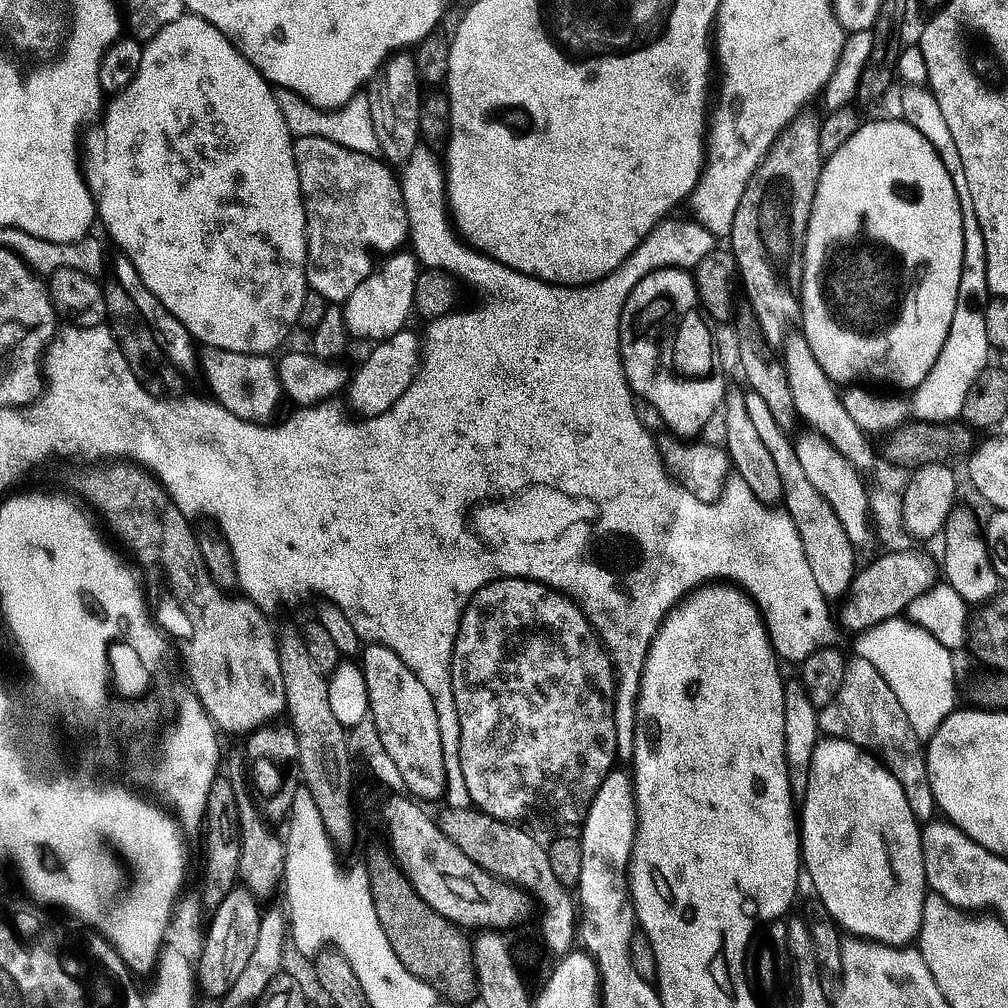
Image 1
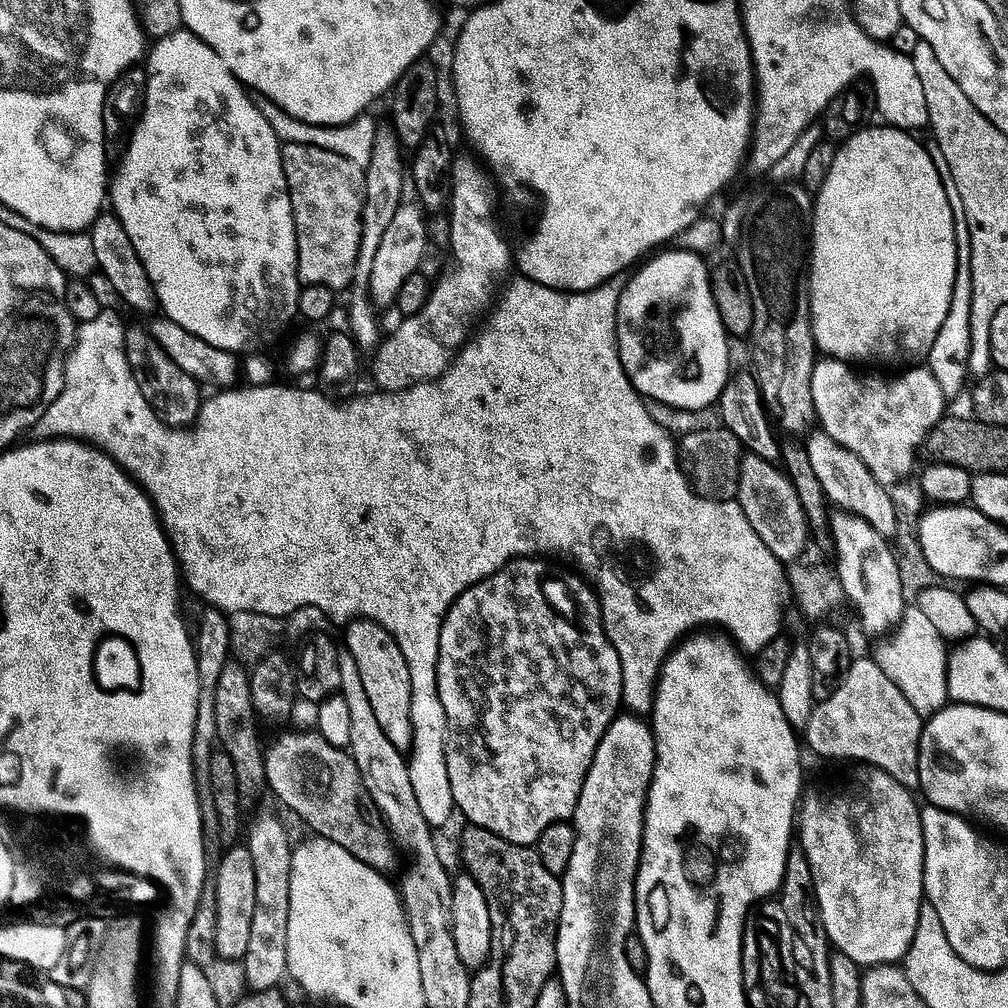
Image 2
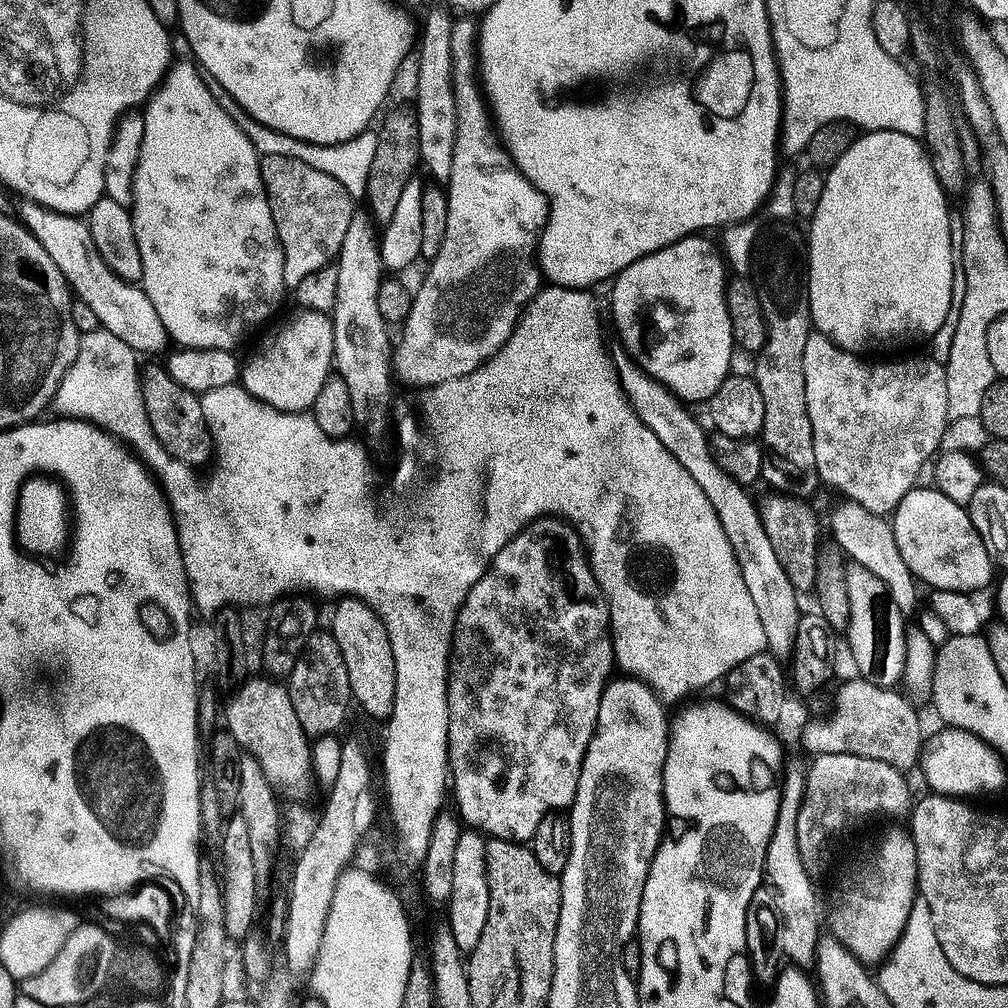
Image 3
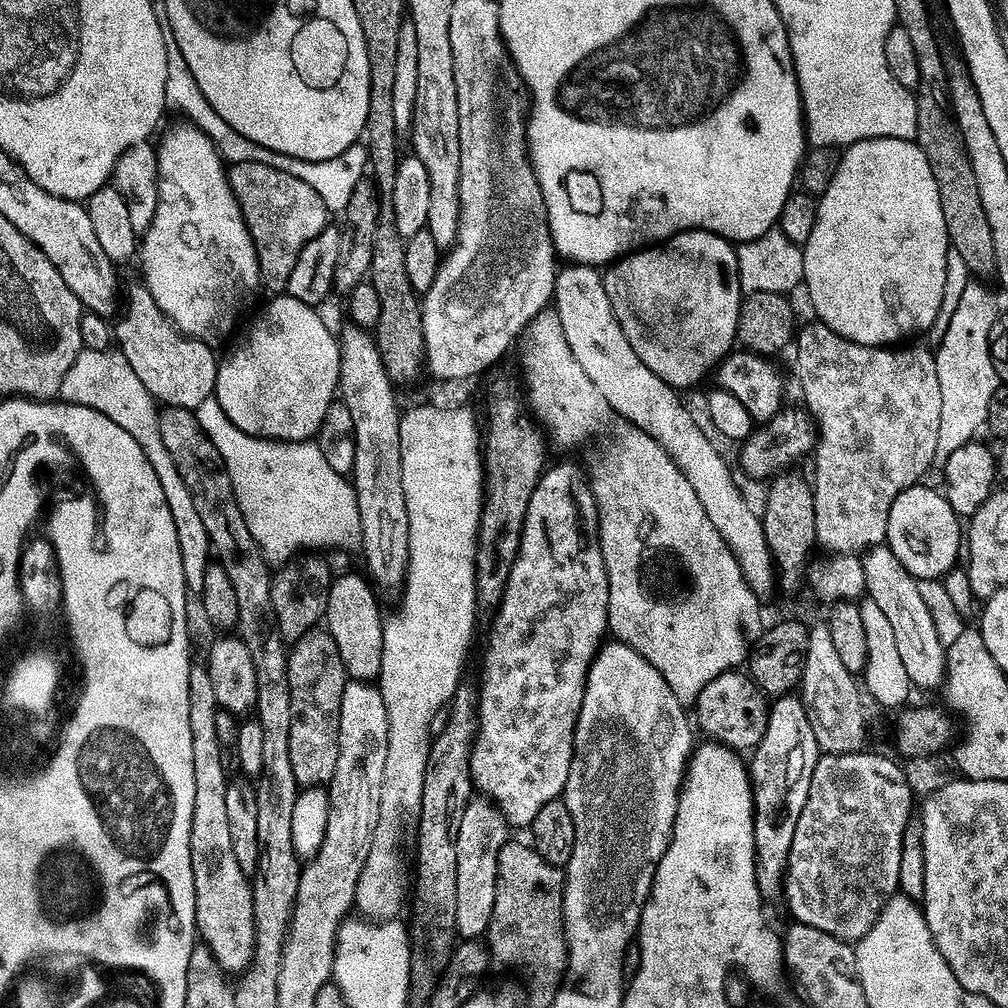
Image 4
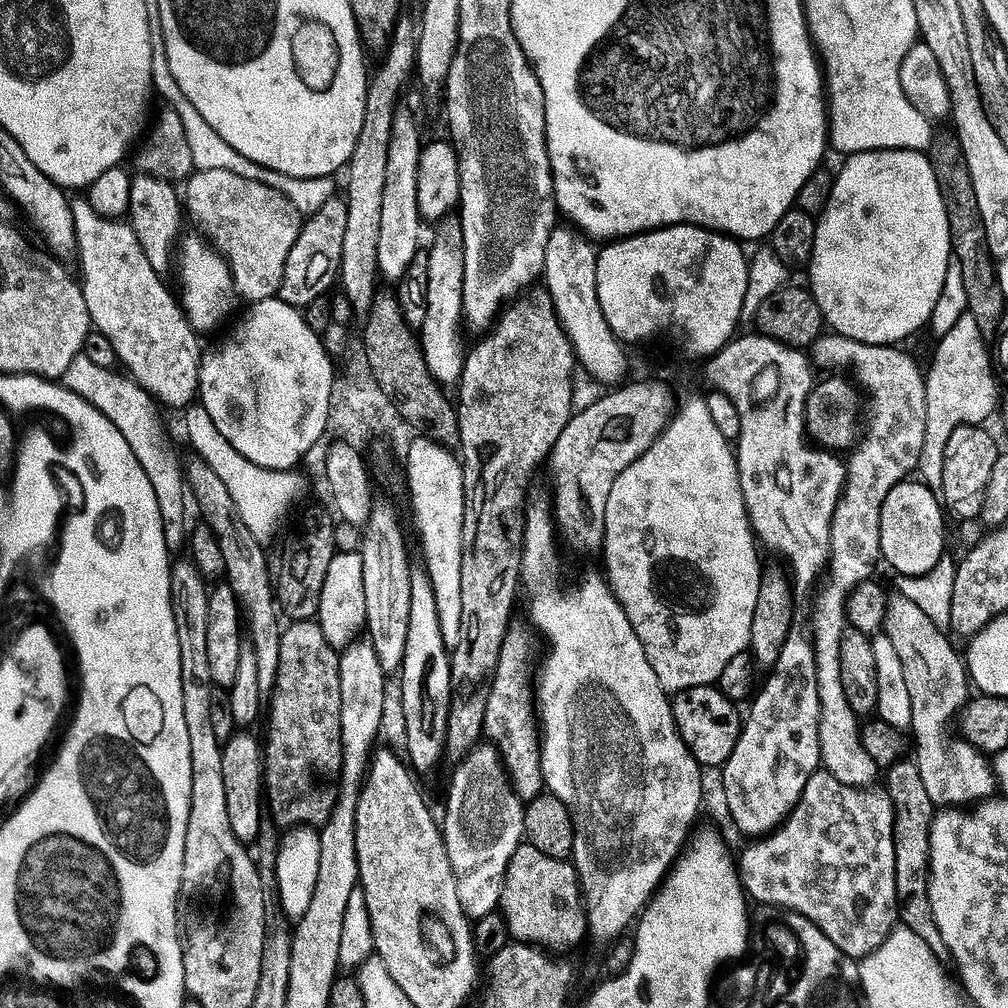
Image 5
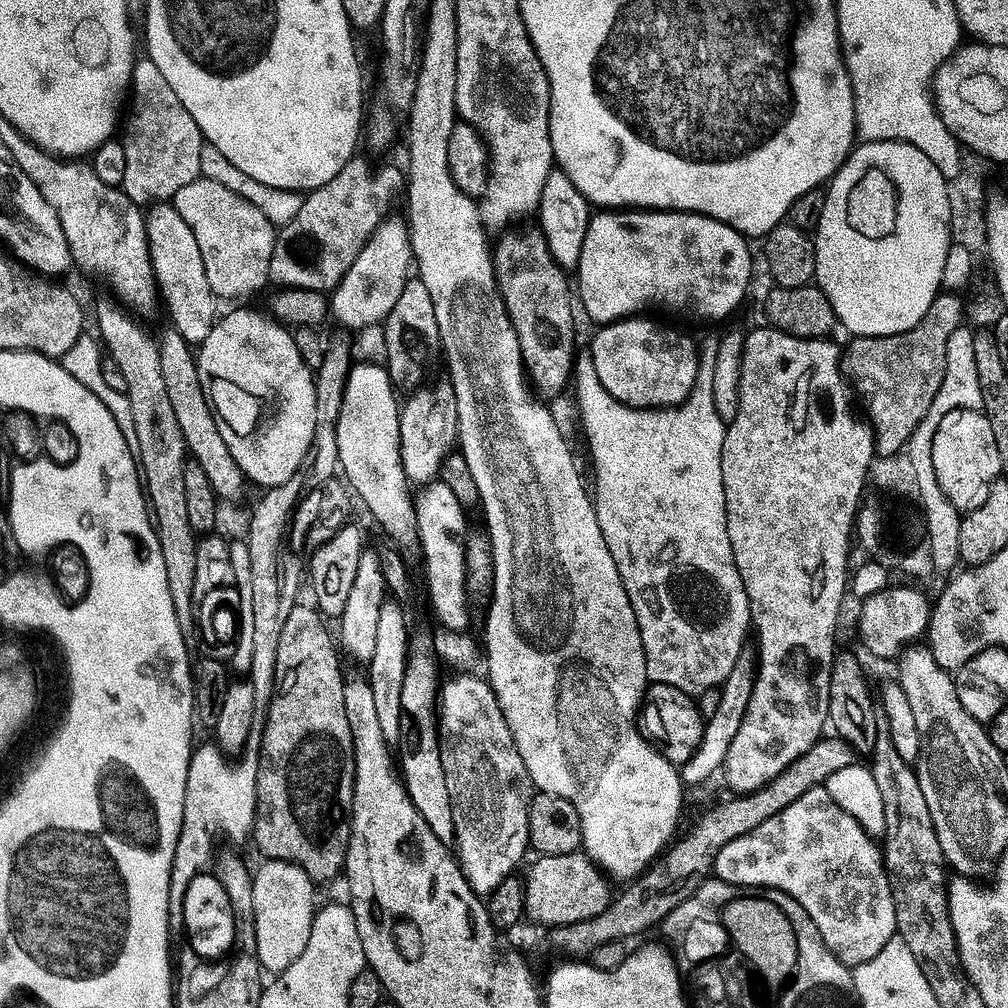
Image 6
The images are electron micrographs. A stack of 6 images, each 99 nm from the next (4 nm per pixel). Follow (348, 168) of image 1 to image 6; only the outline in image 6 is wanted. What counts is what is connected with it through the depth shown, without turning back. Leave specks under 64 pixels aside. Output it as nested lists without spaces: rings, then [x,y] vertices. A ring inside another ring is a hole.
[[[203,178],[178,190],[174,203],[178,214],[186,218],[186,226],[194,230],[194,238],[198,238],[198,250],[202,250],[202,262],[206,262],[206,278],[210,278],[212,293],[217,298],[236,300],[269,287],[278,228],[258,206],[234,194],[234,190]]]

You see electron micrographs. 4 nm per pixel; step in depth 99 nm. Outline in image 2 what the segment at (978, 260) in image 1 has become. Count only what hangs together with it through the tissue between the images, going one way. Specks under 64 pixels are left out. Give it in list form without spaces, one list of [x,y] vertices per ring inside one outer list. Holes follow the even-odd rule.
[[[949,187],[948,197],[952,203],[952,213],[956,219],[954,234],[956,235],[956,249],[958,250],[958,270],[954,282],[954,294],[950,302],[950,314],[946,314],[946,322],[942,322],[942,330],[938,330],[938,338],[926,358],[929,372],[938,378],[938,386],[942,386],[945,397],[952,398],[964,388],[964,383],[970,380],[968,358],[972,343],[970,342],[970,306],[972,305],[972,271],[970,270],[970,226],[966,222],[966,210],[962,210],[962,202],[958,198],[958,190]]]

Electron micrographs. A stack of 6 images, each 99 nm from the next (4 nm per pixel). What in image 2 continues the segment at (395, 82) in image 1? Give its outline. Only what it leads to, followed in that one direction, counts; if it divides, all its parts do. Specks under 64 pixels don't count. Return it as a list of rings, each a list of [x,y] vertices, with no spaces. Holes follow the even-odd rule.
[[[386,124],[380,127],[374,138],[372,138],[371,162],[365,168],[365,180],[367,182],[367,202],[363,210],[363,236],[359,246],[358,262],[355,264],[355,278],[349,289],[350,308],[348,310],[350,327],[349,333],[361,351],[375,351],[382,342],[380,336],[380,326],[376,318],[376,307],[371,298],[370,284],[372,267],[376,259],[380,244],[384,238],[384,233],[391,225],[396,212],[404,203],[404,180],[406,184],[406,164],[402,162],[404,149],[400,139],[396,135],[393,127]]]

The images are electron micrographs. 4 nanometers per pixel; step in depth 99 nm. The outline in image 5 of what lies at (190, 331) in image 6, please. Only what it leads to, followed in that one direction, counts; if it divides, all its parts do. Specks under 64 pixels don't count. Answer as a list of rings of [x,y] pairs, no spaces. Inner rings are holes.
[[[136,174],[132,176],[130,186],[130,206],[127,219],[138,236],[142,249],[146,252],[154,270],[158,273],[167,273],[168,267],[173,267],[174,253],[181,239],[180,227],[184,224],[186,208],[182,203],[182,196],[176,193],[177,185],[170,180],[163,180],[151,174]]]

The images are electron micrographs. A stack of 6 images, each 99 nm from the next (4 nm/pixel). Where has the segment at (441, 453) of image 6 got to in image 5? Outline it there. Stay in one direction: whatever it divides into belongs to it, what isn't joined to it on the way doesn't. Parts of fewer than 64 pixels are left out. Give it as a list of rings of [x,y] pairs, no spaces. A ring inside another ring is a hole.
[[[457,215],[445,217],[439,225],[440,235],[436,238],[436,246],[428,255],[427,268],[427,316],[420,325],[421,344],[426,358],[427,368],[431,376],[442,388],[450,390],[457,387],[464,372],[467,360],[466,347],[462,342],[461,330],[464,330],[464,280],[465,280],[465,252],[464,228]]]

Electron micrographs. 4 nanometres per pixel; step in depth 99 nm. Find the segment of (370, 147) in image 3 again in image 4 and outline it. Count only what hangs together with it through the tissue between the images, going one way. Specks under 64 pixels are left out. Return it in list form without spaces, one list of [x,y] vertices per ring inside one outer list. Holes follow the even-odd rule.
[[[231,135],[228,136],[219,137],[218,140],[218,147],[225,161],[243,162],[249,160],[266,166],[274,166],[274,170],[282,170],[286,174],[306,182],[306,186],[310,186],[310,190],[314,190],[322,198],[322,202],[326,202],[328,211],[332,214],[346,212],[354,195],[355,186],[358,185],[358,182],[366,179],[366,173],[370,168],[369,149],[363,143],[354,145],[350,150],[346,150],[346,154],[342,154],[338,158],[330,158],[326,162],[302,162],[298,158],[290,158],[286,154],[278,154],[274,150],[266,150],[257,144],[244,143]]]

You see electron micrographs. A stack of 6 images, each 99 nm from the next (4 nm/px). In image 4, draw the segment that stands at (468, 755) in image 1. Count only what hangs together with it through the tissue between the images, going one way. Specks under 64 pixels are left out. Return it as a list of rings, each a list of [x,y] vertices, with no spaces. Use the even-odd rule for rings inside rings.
[[[554,464],[541,476],[538,486],[534,490],[534,498],[530,498],[528,503],[520,553],[512,567],[510,580],[504,591],[504,596],[500,599],[500,606],[495,609],[496,621],[492,624],[492,633],[488,636],[488,649],[484,652],[484,673],[481,674],[480,680],[478,679],[480,722],[476,729],[476,744],[472,747],[472,783],[479,791],[480,788],[484,791],[481,793],[495,804],[497,810],[506,818],[509,829],[512,830],[516,830],[516,828],[531,829],[534,818],[538,818],[541,810],[550,806],[550,802],[559,800],[564,795],[566,786],[570,782],[572,759],[576,753],[576,727],[578,718],[582,714],[588,672],[610,632],[612,610],[610,606],[610,578],[606,570],[606,558],[602,554],[600,545],[600,515],[592,493],[589,473],[585,469],[583,472],[576,464]]]

